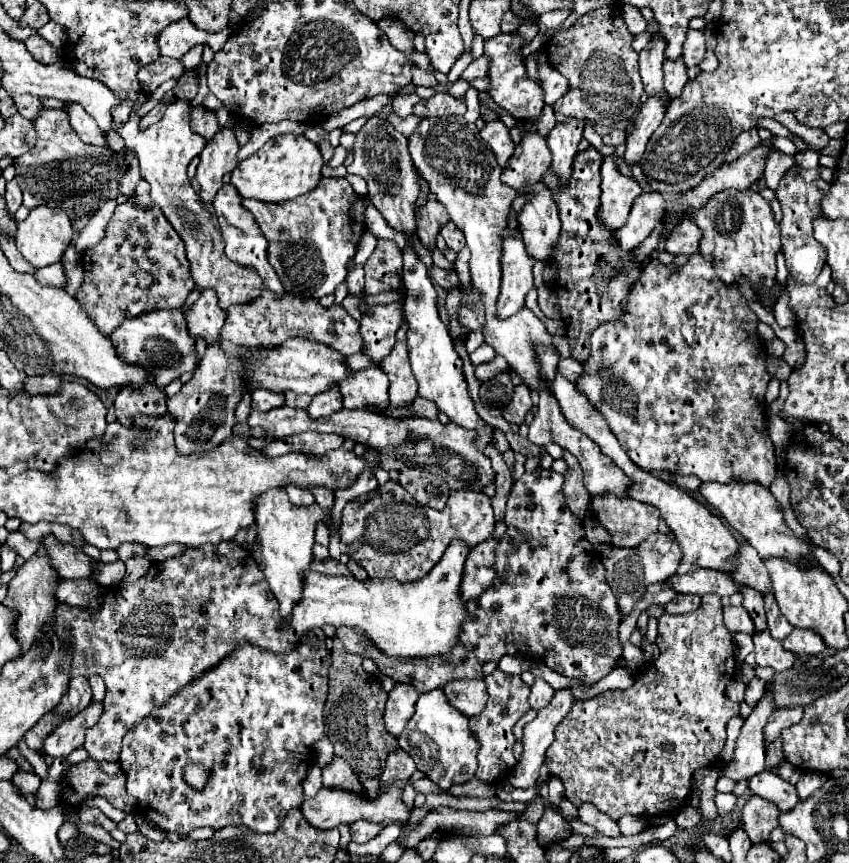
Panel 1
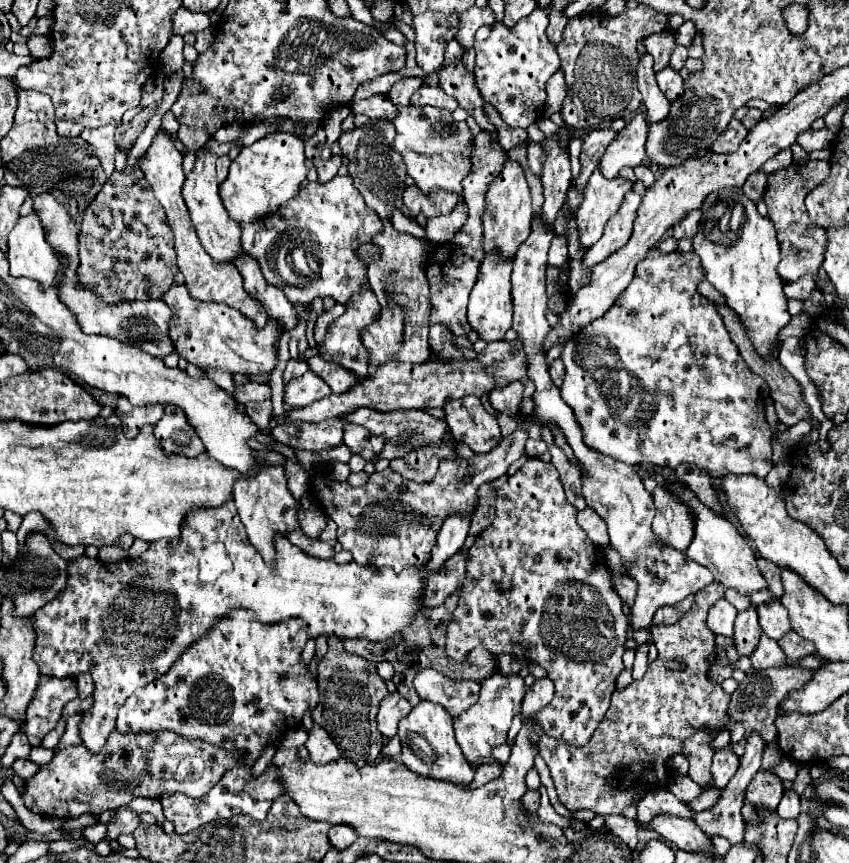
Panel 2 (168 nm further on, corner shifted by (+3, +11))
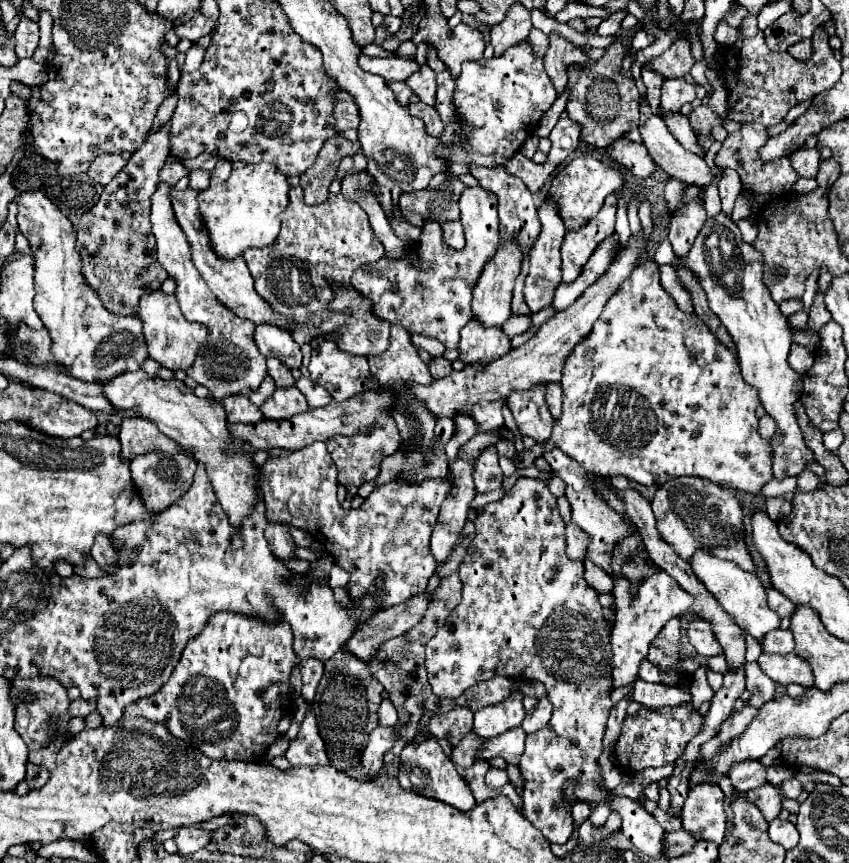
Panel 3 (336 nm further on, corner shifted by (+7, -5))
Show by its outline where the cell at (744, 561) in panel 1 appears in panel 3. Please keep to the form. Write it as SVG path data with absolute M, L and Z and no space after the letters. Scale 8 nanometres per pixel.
M768 588L768 604L770 604L770 608L772 608L774 612L778 612L782 618L784 618L784 616L792 616L794 610L796 610L796 604L788 602L788 598L786 598L784 594L780 594L780 592L776 592L774 588Z

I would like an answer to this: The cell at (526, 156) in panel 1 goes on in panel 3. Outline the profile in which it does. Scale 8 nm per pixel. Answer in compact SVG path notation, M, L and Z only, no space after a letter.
M506 244L500 246L496 256L486 264L478 284L474 286L474 298L472 298L472 318L480 320L486 328L490 326L502 326L510 318L510 300L512 300L512 290L514 290L514 280L520 274L520 264L522 256L516 252L516 244Z

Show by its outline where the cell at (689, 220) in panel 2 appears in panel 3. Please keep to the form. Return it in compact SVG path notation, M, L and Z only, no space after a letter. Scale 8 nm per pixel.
M700 200L684 204L672 216L668 240L670 240L670 244L672 244L672 248L678 256L686 256L690 252L690 248L694 244L694 238L698 236L700 228L704 226L706 218L708 216L706 216L704 204Z

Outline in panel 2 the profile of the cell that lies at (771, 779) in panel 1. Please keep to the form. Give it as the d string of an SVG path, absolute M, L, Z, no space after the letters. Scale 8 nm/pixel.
M792 788L784 790L784 796L782 796L776 812L782 818L796 818L800 814L800 796Z

